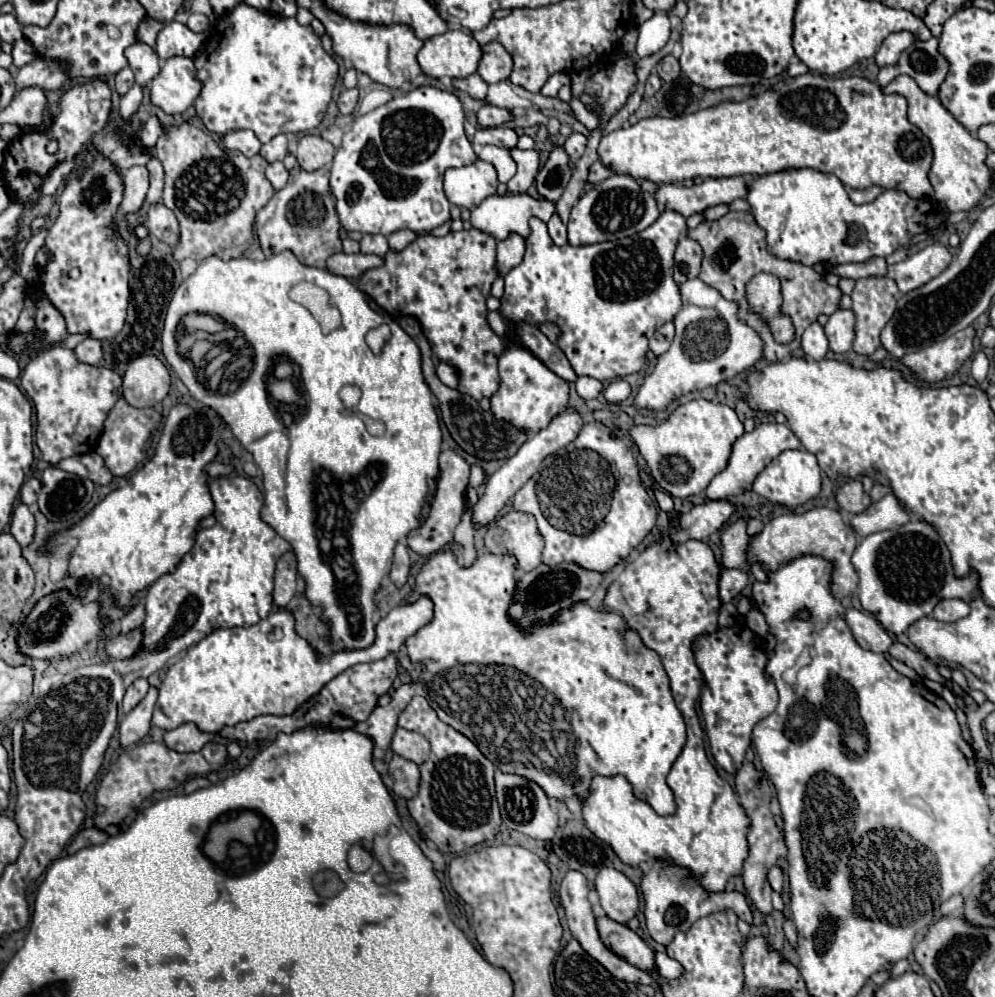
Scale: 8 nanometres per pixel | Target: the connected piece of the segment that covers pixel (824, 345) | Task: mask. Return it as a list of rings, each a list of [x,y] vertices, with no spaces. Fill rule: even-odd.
[[[816,321],[804,331],[802,335],[802,351],[806,353],[808,359],[824,359],[828,351],[828,339],[824,335],[824,327],[818,325]]]

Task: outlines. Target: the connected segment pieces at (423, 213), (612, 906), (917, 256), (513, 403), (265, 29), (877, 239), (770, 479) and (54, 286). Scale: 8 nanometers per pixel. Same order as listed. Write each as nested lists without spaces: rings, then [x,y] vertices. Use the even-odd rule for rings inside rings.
[[[418,87],[396,95],[372,113],[358,115],[352,127],[344,133],[342,145],[336,149],[330,167],[330,191],[336,197],[338,221],[344,231],[380,233],[384,237],[400,229],[416,233],[432,231],[450,221],[450,203],[442,189],[444,171],[470,165],[476,159],[478,155],[464,133],[462,103],[454,93],[436,87]]]
[[[602,867],[596,875],[600,905],[610,919],[626,923],[638,913],[638,891],[634,883],[612,867]]]
[[[930,243],[924,249],[912,253],[908,259],[894,263],[888,267],[888,277],[892,277],[902,293],[910,289],[918,289],[918,285],[926,285],[934,279],[946,265],[950,265],[952,255],[940,243]]]
[[[514,337],[504,339],[504,351],[498,359],[500,387],[498,393],[490,397],[490,411],[496,419],[522,429],[524,433],[536,433],[544,429],[554,415],[558,415],[568,405],[568,385],[564,379],[558,379],[536,355],[526,347],[518,345]]]
[[[238,3],[230,15],[214,23],[202,53],[194,57],[194,65],[196,77],[204,83],[194,109],[208,131],[224,135],[236,129],[250,129],[262,143],[278,133],[300,133],[318,127],[326,115],[338,77],[336,61],[322,49],[320,37],[310,25],[300,25],[294,17],[258,11],[246,3]]]
[[[784,169],[752,177],[748,179],[746,187],[748,187],[746,201],[750,203],[750,213],[756,225],[766,233],[766,249],[778,259],[796,261],[810,267],[816,263],[842,265],[842,263],[862,263],[870,257],[888,257],[898,247],[908,245],[916,233],[940,227],[946,219],[942,211],[926,207],[928,203],[920,203],[900,189],[886,189],[876,201],[866,205],[854,205],[840,179],[814,169]]]
[[[794,449],[780,453],[770,467],[766,467],[754,481],[754,491],[772,503],[780,503],[784,507],[798,507],[810,501],[820,493],[820,467],[816,457],[806,449]]]
[[[88,151],[78,171],[66,181],[64,191],[58,197],[60,213],[46,237],[52,261],[42,271],[42,289],[54,307],[64,315],[68,333],[90,331],[96,339],[112,339],[124,327],[130,295],[130,263],[124,251],[126,243],[114,229],[114,219],[124,195],[124,181],[116,165],[98,151]],[[72,267],[80,269],[78,279],[66,277]]]

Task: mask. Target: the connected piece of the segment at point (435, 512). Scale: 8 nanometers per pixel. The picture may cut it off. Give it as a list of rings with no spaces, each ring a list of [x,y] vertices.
[[[444,449],[440,453],[440,479],[436,485],[436,495],[430,507],[430,513],[426,517],[426,521],[420,525],[420,529],[414,529],[408,537],[406,543],[408,547],[422,555],[428,557],[432,553],[438,553],[440,549],[444,549],[448,543],[452,543],[454,539],[454,529],[460,523],[464,511],[466,511],[466,501],[464,501],[464,491],[468,487],[468,475],[470,475],[470,465],[464,463],[464,459],[460,455],[456,455],[452,449]]]

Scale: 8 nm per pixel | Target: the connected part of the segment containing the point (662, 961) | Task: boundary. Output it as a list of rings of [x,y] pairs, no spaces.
[[[656,953],[656,967],[664,979],[678,979],[682,975],[682,965],[670,959],[666,953]]]

